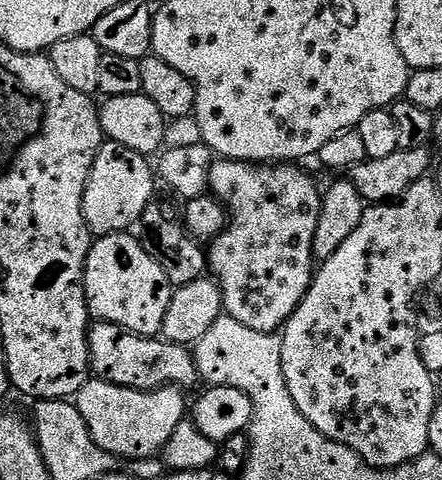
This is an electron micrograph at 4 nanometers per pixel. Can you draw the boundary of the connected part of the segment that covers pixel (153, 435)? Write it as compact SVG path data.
M89 378L82 386L82 390L76 393L74 403L82 414L86 426L90 430L90 438L102 446L110 454L119 456L121 461L146 460L150 456L163 453L166 442L170 442L170 434L186 418L185 393L179 387L155 388L153 392L140 392L136 388L123 388L117 384L111 384L108 380Z

